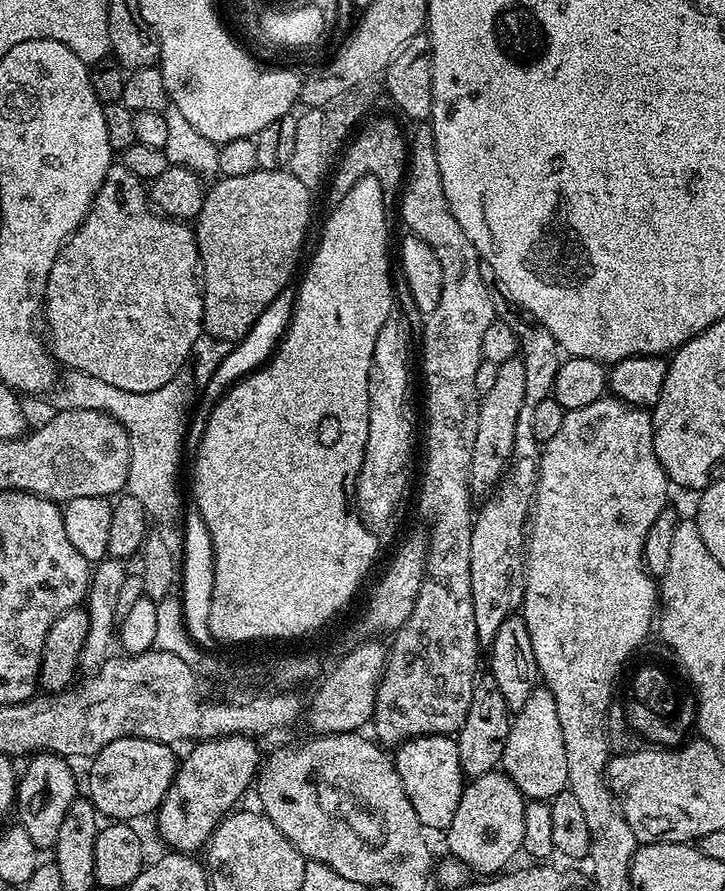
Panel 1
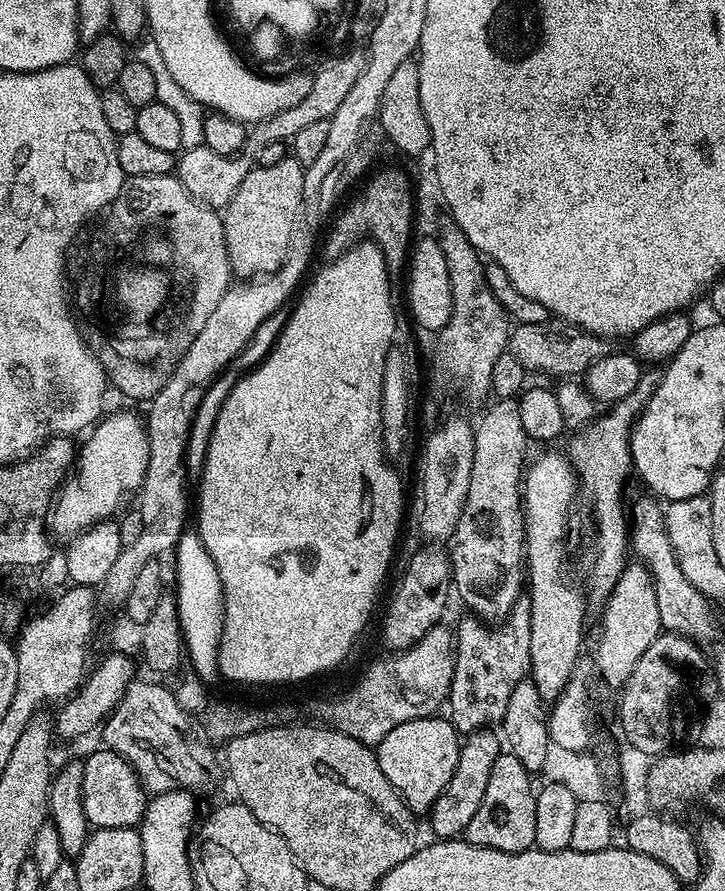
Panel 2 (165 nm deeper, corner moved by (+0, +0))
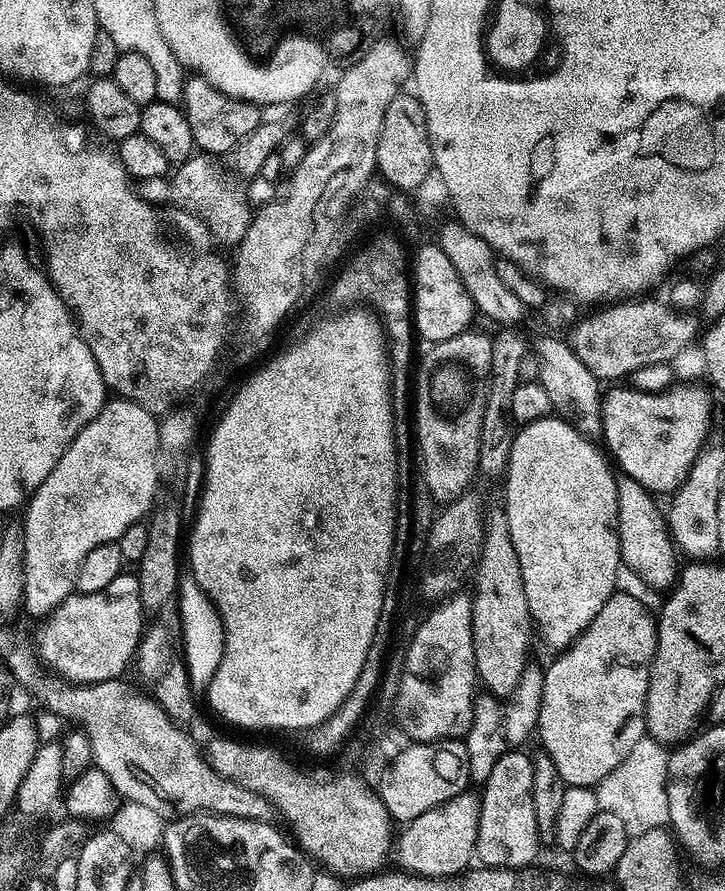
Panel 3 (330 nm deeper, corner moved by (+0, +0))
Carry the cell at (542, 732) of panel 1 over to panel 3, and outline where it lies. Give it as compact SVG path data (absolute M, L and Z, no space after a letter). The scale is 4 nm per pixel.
M545 418L533 424L525 424L517 431L515 438L512 439L512 449L506 469L508 481L504 484L504 516L508 519L506 521L508 537L514 546L514 554L518 554L518 566L522 566L522 586L526 586L526 602L530 606L535 631L539 639L541 636L550 647L556 648L555 650L563 650L574 643L576 638L584 633L586 626L594 622L598 610L602 610L602 606L606 606L606 602L612 597L612 593L617 591L616 575L622 572L618 538L618 490L616 489L618 476L609 457L603 451L600 453L592 444L595 443L581 434L573 424L567 424L565 420L559 418Z

